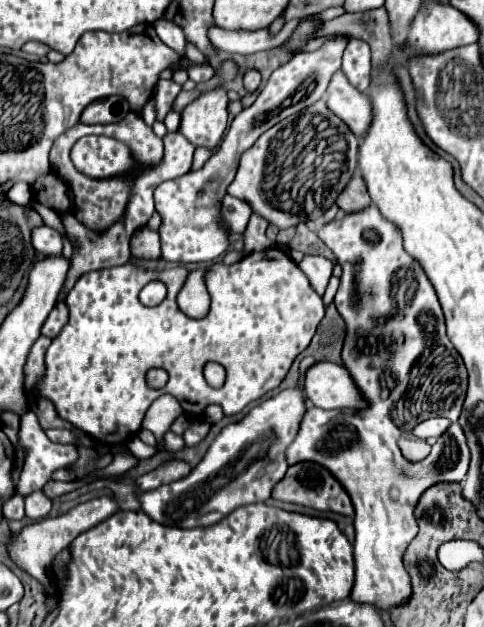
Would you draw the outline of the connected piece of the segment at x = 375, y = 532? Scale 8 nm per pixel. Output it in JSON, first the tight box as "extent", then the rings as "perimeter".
{"extent":[286,203,468,611],"perimeter":[[[370,203],[368,209],[362,209],[360,213],[346,213],[340,219],[332,219],[330,223],[316,225],[310,221],[308,227],[326,243],[328,249],[332,249],[344,271],[340,277],[338,293],[334,297],[334,303],[340,309],[340,315],[344,317],[348,327],[342,361],[362,395],[368,399],[370,407],[366,415],[360,415],[360,411],[352,409],[308,409],[294,443],[286,449],[286,461],[288,465],[296,465],[302,461],[318,463],[326,467],[340,481],[340,485],[344,485],[355,511],[355,581],[350,599],[356,603],[374,605],[382,611],[390,611],[392,607],[408,603],[408,599],[412,597],[412,585],[404,569],[402,555],[418,533],[414,519],[416,501],[422,497],[424,489],[436,483],[460,483],[468,471],[460,463],[436,463],[432,459],[410,463],[408,459],[404,459],[404,455],[400,455],[398,439],[402,433],[406,433],[406,429],[414,429],[420,421],[426,421],[428,417],[460,417],[468,387],[466,367],[462,357],[458,359],[458,351],[446,337],[444,315],[432,283],[428,283],[428,277],[420,263],[404,251],[400,229],[386,221],[374,203]]]}

